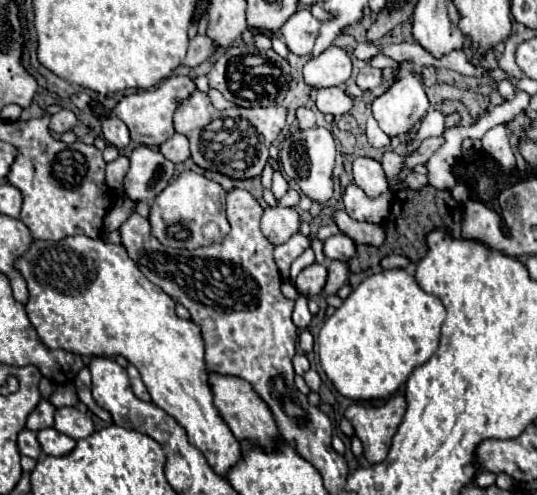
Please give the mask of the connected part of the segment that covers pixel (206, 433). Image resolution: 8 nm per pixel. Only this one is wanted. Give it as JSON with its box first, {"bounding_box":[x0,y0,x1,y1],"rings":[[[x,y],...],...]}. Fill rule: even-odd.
{"bounding_box":[16,235,242,477],"rings":[[[84,235],[66,237],[62,241],[34,241],[16,261],[16,269],[28,283],[30,299],[26,303],[26,313],[44,345],[50,349],[66,349],[76,355],[126,357],[128,363],[140,371],[152,403],[186,429],[188,441],[204,453],[210,467],[220,477],[228,477],[228,471],[242,459],[242,447],[214,405],[210,371],[204,361],[202,331],[194,321],[176,315],[174,299],[142,275],[122,245],[104,243],[102,239],[90,239]]]}

